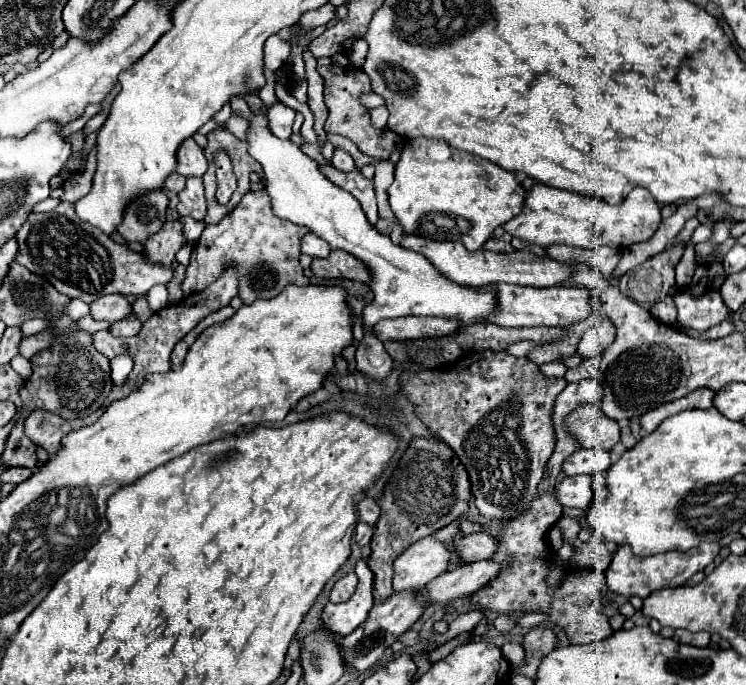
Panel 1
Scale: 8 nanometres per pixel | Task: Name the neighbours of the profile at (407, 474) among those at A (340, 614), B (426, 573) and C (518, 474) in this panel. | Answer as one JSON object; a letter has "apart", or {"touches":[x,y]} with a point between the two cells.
{"A":{"touches":[373,579]},"B":{"touches":[399,556]},"C":{"touches":[459,460]}}

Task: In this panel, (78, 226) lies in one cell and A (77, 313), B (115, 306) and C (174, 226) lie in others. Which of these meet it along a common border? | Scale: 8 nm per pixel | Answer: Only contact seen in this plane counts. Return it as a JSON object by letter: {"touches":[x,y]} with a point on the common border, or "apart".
{"A":{"touches":[80,299]},"B":{"touches":[108,294]},"C":{"touches":[156,262]}}

